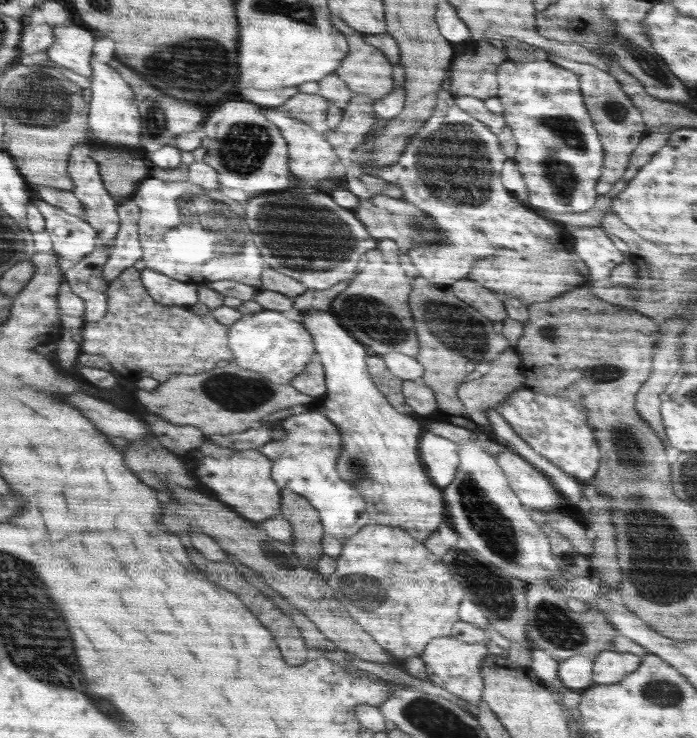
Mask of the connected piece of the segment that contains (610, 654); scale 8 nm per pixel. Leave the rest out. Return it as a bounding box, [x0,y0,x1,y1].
[593,649,641,685]

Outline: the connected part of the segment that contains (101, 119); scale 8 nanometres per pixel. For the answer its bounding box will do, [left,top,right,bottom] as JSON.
[88,55,142,148]

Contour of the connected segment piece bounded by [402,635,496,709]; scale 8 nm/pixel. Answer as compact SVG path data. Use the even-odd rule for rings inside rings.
M445 636L432 639L418 657L410 657L402 663L404 672L420 680L432 682L438 688L444 688L446 692L458 696L462 702L466 702L470 708L476 709L481 702L483 692L483 680L481 677L481 664L486 656L496 651L492 642L488 639L474 644L468 644L456 637Z

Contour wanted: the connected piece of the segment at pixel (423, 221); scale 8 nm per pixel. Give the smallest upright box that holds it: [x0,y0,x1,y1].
[354,196,436,252]

